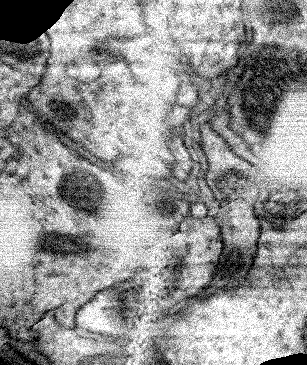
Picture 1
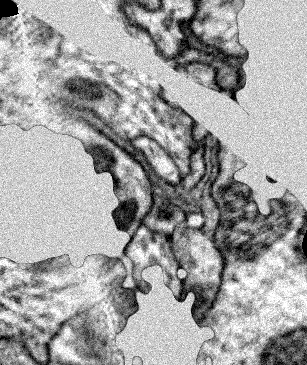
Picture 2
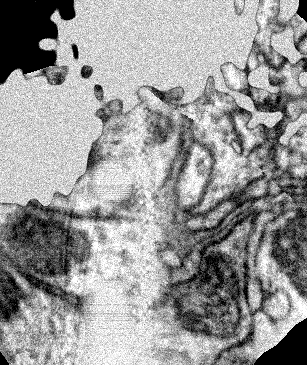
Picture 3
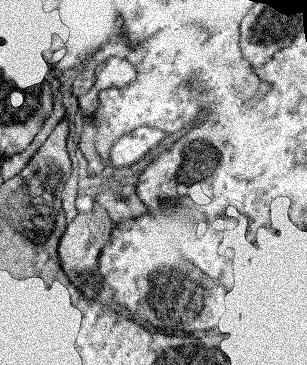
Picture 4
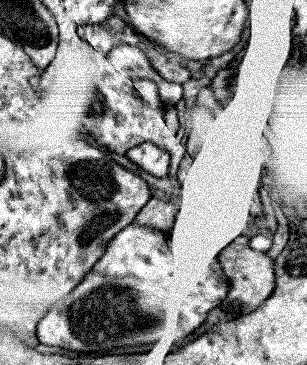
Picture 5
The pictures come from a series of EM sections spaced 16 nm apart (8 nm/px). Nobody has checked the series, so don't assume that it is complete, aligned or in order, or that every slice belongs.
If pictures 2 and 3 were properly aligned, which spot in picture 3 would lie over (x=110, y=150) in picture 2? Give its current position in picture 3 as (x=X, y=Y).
(x=172, y=131)

